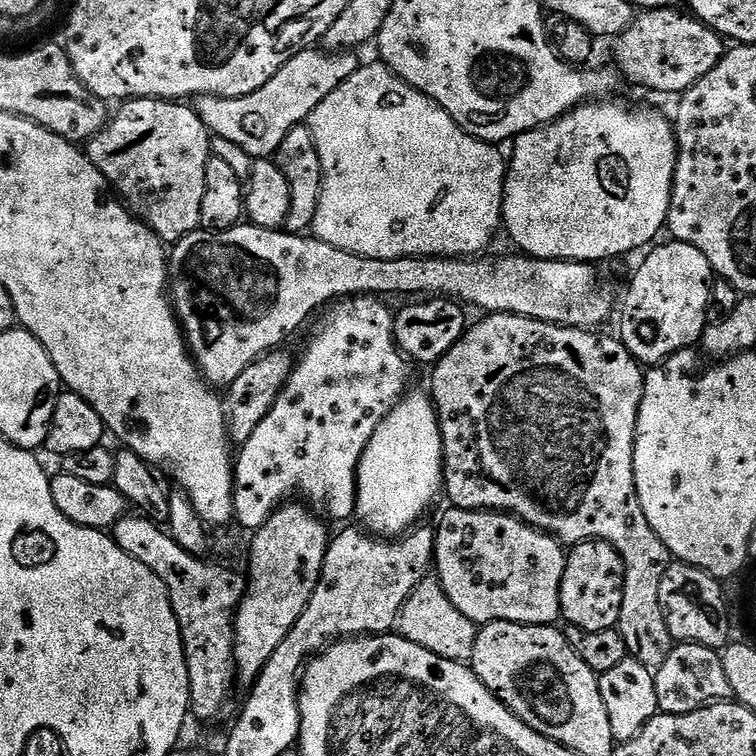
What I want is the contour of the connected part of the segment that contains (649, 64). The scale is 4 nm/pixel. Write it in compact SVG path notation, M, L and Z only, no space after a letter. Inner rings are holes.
M676 8L641 11L631 26L621 36L615 37L614 44L615 67L621 77L626 76L632 83L641 84L652 92L675 94L682 94L710 74L726 51L725 41L715 30L707 28L687 11Z

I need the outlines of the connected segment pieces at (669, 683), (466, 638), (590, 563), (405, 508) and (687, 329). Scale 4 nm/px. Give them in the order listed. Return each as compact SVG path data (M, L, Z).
M677 643L670 650L670 658L655 669L654 675L654 691L658 693L658 706L663 714L690 714L710 704L722 704L733 699L723 655L717 649L701 644Z
M432 574L425 576L423 582L414 590L414 594L410 594L403 610L400 611L398 621L399 635L442 658L461 662L471 661L477 631L475 622L466 618L466 614L462 614L462 610L458 610L458 606L454 606L454 602L446 598L446 590L442 590L439 579Z
M587 540L567 553L560 591L560 614L568 624L582 630L606 630L620 622L622 594L626 582L626 566L614 550L601 540Z
M409 391L400 399L394 406L394 410L390 410L390 414L380 424L378 430L374 432L374 438L370 438L370 442L366 446L366 450L360 459L360 465L356 471L356 516L359 523L363 525L369 533L375 534L381 538L399 538L409 530L417 527L418 522L424 516L424 511L435 502L436 499L441 499L442 489L444 486L444 447L442 446L442 438L440 437L440 422L436 415L436 406L432 402L431 395L427 391L415 392Z
M669 239L667 243L657 243L647 253L649 256L641 262L640 269L633 274L632 281L628 284L624 305L621 308L619 305L618 308L618 320L620 316L618 339L626 346L626 350L630 350L630 354L644 366L662 364L676 352L683 352L699 345L704 330L710 323L714 273L710 262L706 262L706 254L702 254L702 250L698 250L696 246L690 246L681 240Z

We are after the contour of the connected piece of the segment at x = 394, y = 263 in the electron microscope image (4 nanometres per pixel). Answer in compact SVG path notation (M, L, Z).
M241 222L235 228L225 232L205 232L197 230L188 236L183 236L171 249L170 263L168 265L168 279L170 281L170 299L172 311L184 330L184 339L188 342L188 350L196 361L196 367L200 369L200 375L208 381L209 385L227 386L246 370L259 356L265 356L267 352L279 349L280 344L287 336L292 336L316 311L319 313L325 306L333 302L339 302L345 298L354 296L375 296L377 298L389 298L388 296L408 296L404 298L447 298L455 300L461 305L473 304L481 308L481 313L491 314L494 312L513 312L515 316L529 316L535 320L544 320L547 324L561 324L564 328L583 328L585 330L596 330L608 319L613 319L614 304L612 308L612 292L600 285L600 276L595 272L593 265L588 262L569 262L566 260L533 260L531 256L515 254L516 256L488 256L481 255L479 258L449 258L446 256L407 256L406 258L366 258L358 254L350 254L346 250L338 250L326 242L316 239L312 234L293 234L287 230L275 228L259 228L251 222Z

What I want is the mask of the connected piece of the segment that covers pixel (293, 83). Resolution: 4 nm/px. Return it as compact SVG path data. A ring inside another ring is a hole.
M305 50L298 53L276 71L274 78L266 82L254 94L238 98L221 96L197 96L194 100L196 113L202 118L213 137L221 136L234 146L242 146L253 158L268 158L282 146L282 138L292 128L305 123L321 102L330 98L350 74L359 70L362 63L352 52L330 52L327 50Z

